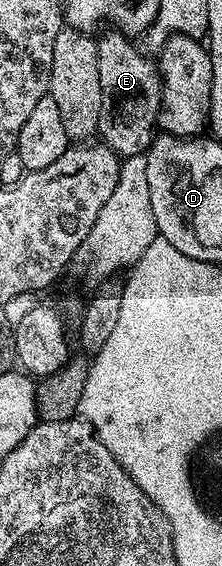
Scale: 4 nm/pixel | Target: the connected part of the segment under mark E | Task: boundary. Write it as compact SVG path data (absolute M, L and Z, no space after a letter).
M108 29L104 36L96 39L98 49L98 73L102 81L102 117L98 117L98 135L114 154L127 157L147 152L158 131L158 120L162 110L164 85L157 64L152 63L135 47L133 40L123 31Z

